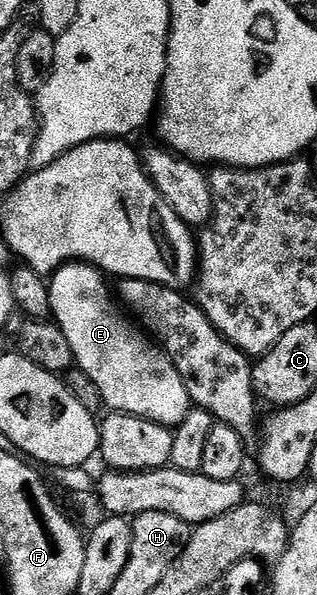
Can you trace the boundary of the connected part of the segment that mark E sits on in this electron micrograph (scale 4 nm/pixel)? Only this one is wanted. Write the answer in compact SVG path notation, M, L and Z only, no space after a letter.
M84 262L64 264L58 268L49 280L52 319L63 330L63 334L67 334L76 367L84 370L87 378L91 378L91 382L99 386L99 394L106 409L141 416L144 420L162 424L164 428L176 429L177 425L183 422L183 418L187 418L191 407L187 386L168 356L122 311L114 293L113 296L109 293L104 279L106 280L106 277L101 269Z

